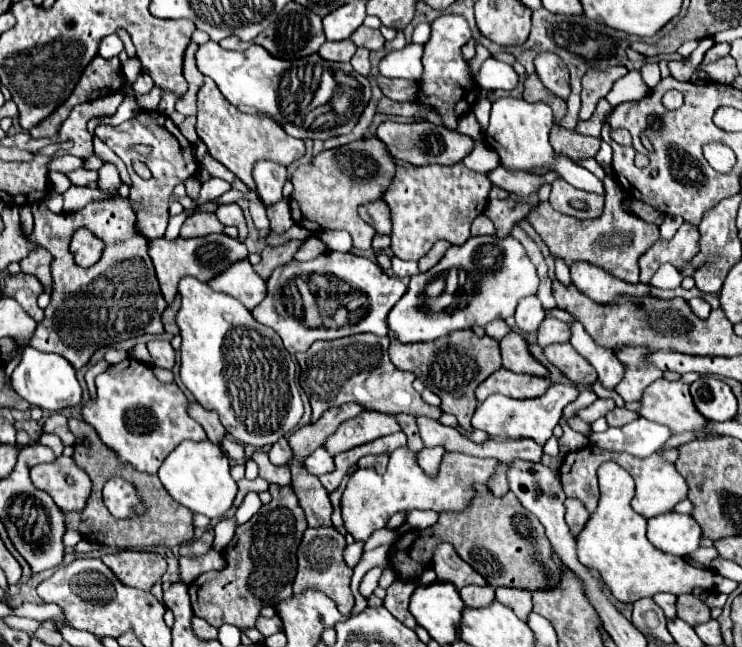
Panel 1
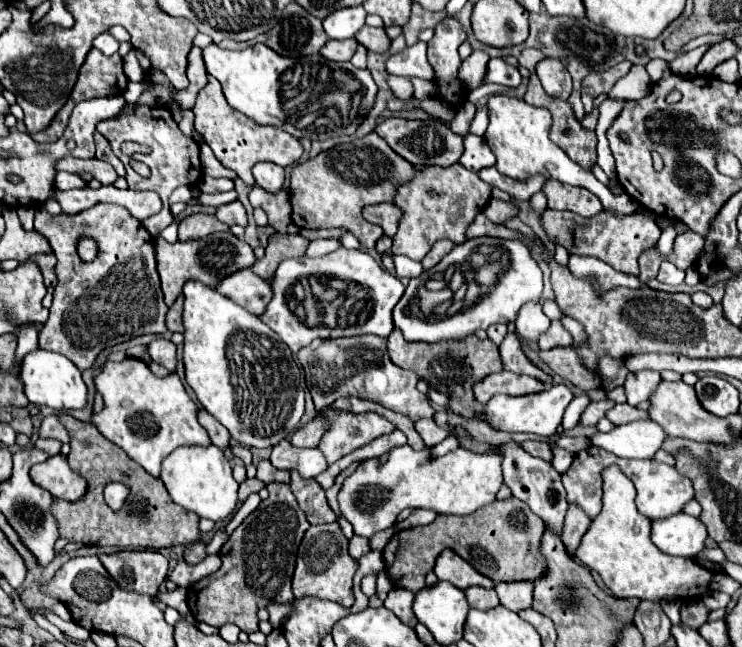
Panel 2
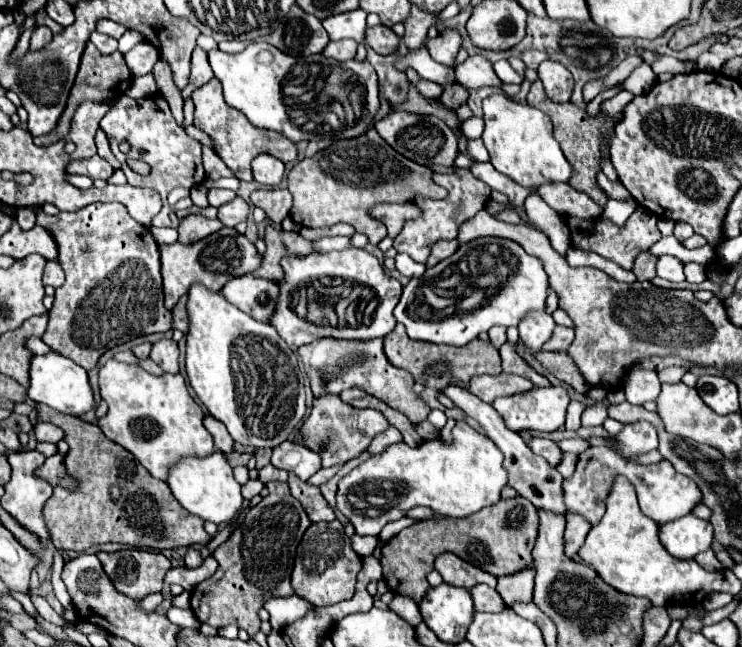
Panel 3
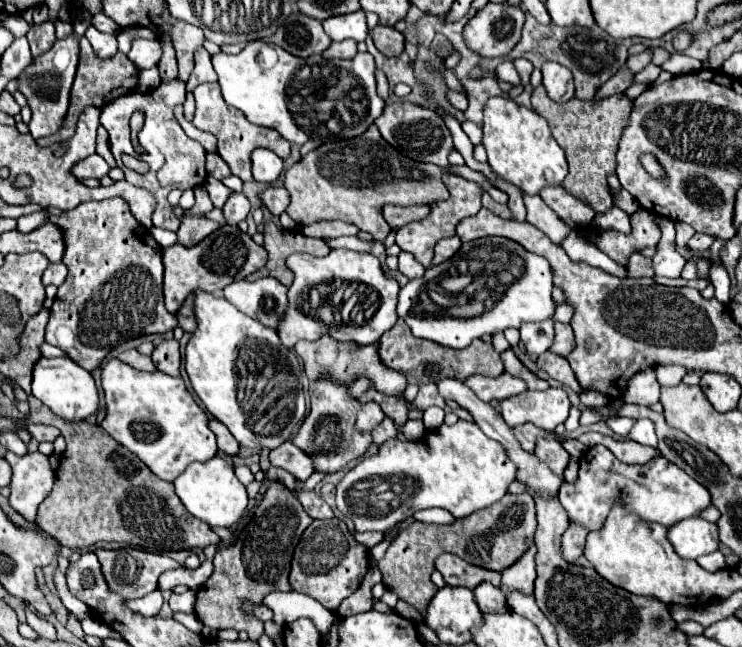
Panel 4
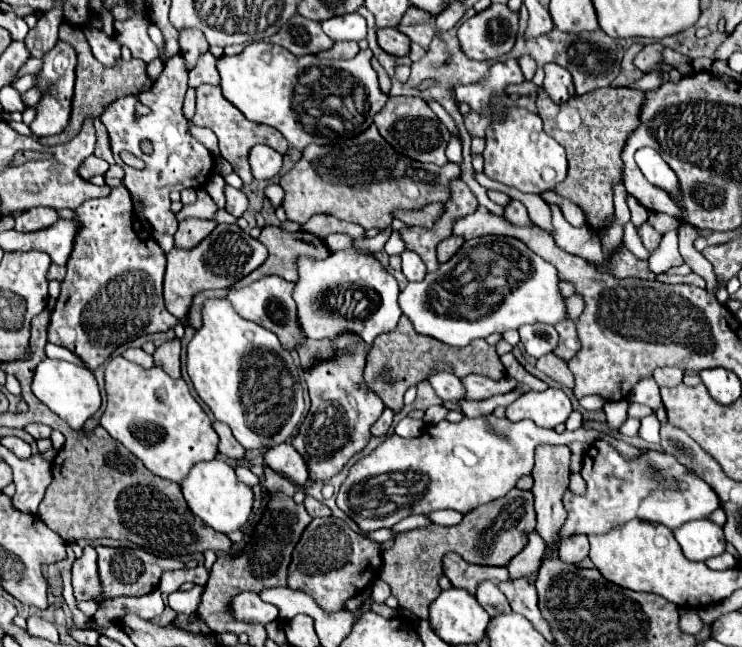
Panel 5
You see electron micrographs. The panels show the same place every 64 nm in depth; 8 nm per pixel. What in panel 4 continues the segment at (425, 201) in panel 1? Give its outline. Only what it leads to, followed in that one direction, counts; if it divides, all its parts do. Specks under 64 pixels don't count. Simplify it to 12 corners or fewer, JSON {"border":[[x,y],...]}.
{"border":[[448,174],[450,198],[422,222],[396,232],[396,244],[432,266],[436,242],[480,210],[476,182]]}

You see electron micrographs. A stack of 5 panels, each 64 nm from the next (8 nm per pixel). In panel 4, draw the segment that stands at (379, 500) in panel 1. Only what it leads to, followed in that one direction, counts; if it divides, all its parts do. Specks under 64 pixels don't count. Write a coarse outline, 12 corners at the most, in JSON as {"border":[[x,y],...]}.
{"border":[[476,422],[384,442],[336,486],[356,532],[464,518],[516,480]]}

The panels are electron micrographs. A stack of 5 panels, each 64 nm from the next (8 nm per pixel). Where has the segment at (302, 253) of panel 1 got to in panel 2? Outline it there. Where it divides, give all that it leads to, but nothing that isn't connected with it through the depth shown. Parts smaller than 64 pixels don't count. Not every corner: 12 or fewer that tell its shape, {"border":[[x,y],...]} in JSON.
{"border":[[336,238],[312,240],[306,256],[322,256],[340,248]]}

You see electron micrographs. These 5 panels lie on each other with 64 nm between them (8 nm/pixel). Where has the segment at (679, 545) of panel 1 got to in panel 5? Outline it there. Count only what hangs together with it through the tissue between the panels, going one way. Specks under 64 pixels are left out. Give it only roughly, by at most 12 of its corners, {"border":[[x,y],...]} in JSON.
{"border":[[692,520],[674,532],[688,560],[726,552],[724,530]]}

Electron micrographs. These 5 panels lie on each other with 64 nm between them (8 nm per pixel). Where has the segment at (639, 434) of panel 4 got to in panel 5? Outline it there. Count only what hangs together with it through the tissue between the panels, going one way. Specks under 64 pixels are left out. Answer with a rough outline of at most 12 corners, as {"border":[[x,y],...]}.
{"border":[[656,414],[640,420],[640,438],[660,442],[660,422]]}

